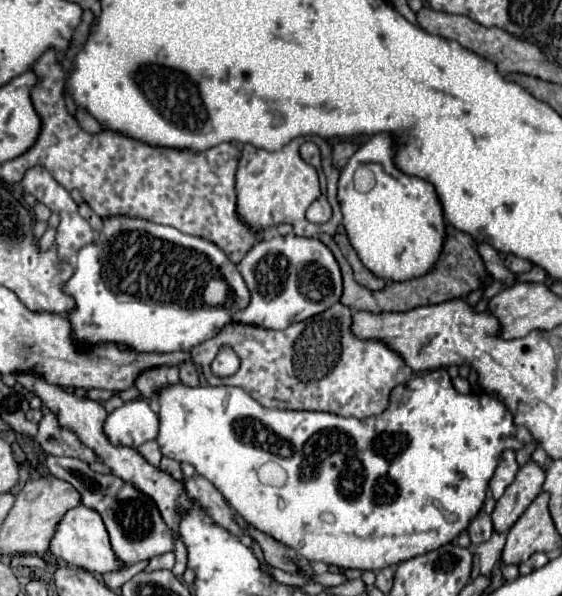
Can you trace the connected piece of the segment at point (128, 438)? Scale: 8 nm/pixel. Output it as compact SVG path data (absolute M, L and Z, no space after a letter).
M132 400L124 410L114 410L104 422L104 434L114 446L138 448L146 440L154 440L158 432L158 416L146 400Z

